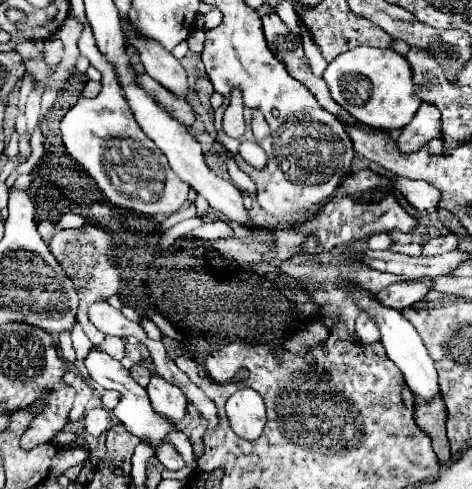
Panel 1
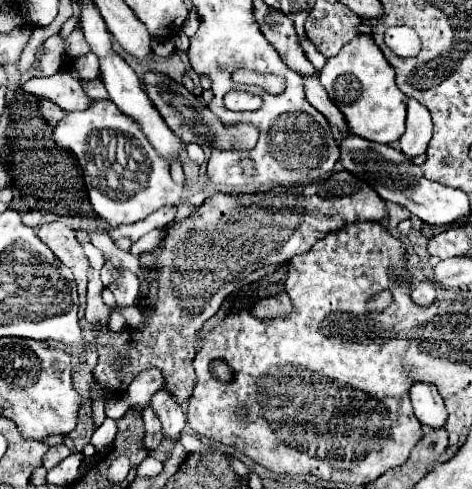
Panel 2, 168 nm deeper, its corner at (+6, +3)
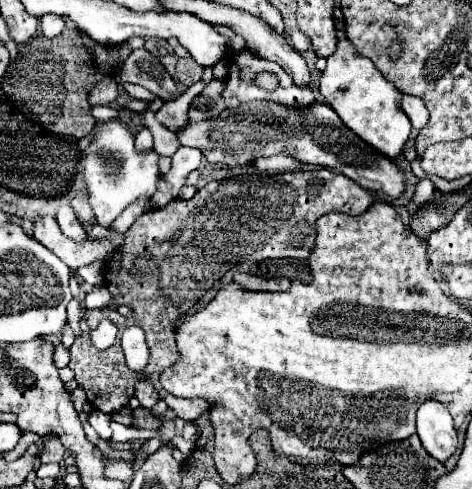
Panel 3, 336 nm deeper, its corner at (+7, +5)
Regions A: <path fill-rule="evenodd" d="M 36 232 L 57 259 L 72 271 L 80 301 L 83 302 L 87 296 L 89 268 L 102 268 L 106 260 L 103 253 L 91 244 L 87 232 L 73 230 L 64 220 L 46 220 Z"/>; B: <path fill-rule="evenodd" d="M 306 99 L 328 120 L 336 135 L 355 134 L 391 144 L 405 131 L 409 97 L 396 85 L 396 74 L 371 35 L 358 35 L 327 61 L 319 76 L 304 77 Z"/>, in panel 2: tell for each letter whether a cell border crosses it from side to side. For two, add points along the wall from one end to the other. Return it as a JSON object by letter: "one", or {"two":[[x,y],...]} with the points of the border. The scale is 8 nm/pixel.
{"A":{"two":[[76,231],[74,236],[81,245],[82,252],[91,266]]},"B":{"two":[[318,76],[319,83],[342,113],[351,133]]}}

